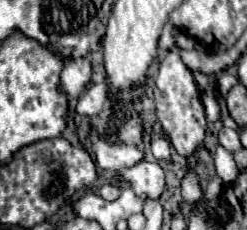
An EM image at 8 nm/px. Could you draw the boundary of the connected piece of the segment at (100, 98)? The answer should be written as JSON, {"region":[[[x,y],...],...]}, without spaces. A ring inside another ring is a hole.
{"region":[[[107,81],[105,83],[95,83],[79,97],[75,111],[79,115],[89,115],[91,117],[91,115],[95,115],[103,109],[103,105],[107,103],[107,97],[109,97],[109,83]]]}

